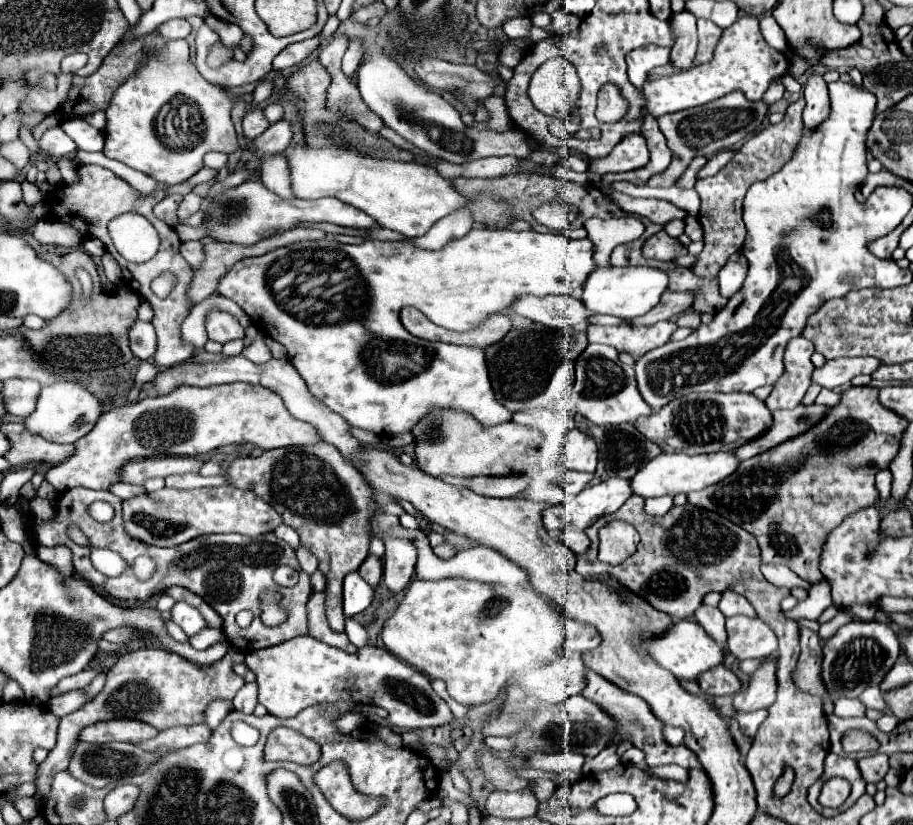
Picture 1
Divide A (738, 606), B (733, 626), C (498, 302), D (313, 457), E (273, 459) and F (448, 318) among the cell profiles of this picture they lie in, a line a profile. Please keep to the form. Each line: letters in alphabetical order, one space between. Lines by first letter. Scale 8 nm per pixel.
A
B
C F
D E

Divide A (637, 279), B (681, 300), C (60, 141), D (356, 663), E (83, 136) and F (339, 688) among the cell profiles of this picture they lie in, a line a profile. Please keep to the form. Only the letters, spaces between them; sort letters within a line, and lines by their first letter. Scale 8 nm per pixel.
A
B
C
D F
E

